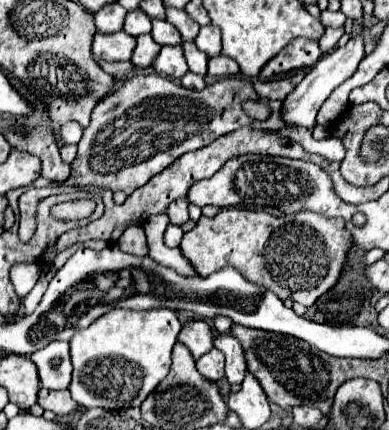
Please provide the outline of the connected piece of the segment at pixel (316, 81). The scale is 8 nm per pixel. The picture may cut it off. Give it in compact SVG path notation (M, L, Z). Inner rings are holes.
M352 37L344 47L334 49L332 53L322 55L320 61L316 63L316 67L314 67L314 69L296 85L296 89L284 99L280 117L282 117L288 125L302 125L302 127L312 129L312 127L316 125L318 107L322 107L322 103L330 97L330 93L332 93L340 83L344 83L346 79L350 79L350 75L354 75L358 63L362 61L362 55L364 55L362 37Z

